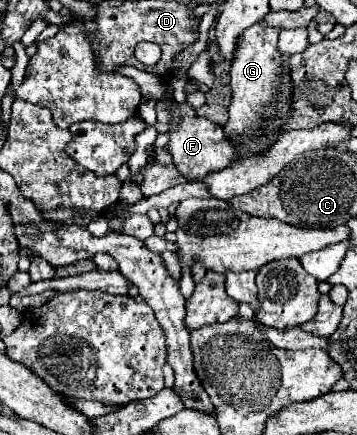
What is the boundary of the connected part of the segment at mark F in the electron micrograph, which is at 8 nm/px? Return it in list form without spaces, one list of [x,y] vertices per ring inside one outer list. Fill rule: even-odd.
[[[172,103],[172,113],[174,113],[174,119],[172,119],[170,131],[168,131],[170,133],[170,143],[166,147],[170,149],[176,167],[182,171],[182,175],[188,181],[202,181],[210,171],[220,171],[220,169],[230,165],[230,161],[236,155],[236,147],[224,135],[224,129],[218,123],[196,117],[194,109],[188,103],[184,103],[182,107]],[[180,117],[182,117],[182,123],[178,123]]]

